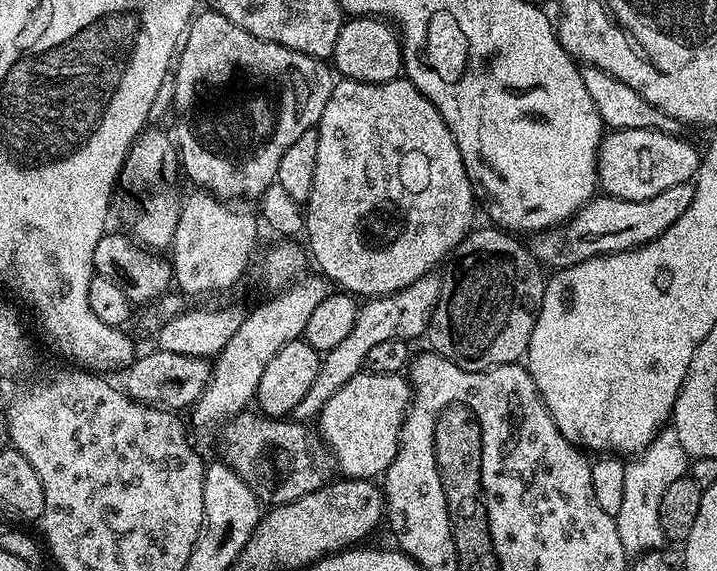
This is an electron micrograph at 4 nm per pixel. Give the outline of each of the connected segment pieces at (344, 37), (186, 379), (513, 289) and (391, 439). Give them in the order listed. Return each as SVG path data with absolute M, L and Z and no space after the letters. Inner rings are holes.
M354 16L345 19L342 30L338 30L338 42L334 42L330 57L331 67L343 79L367 84L385 84L397 79L401 75L403 63L404 53L397 29L378 16Z
M153 350L143 356L144 353L127 365L123 373L125 376L122 388L133 400L150 404L154 408L187 409L196 403L202 390L206 390L208 380L212 376L212 364L203 356L187 356L159 350Z
M487 226L488 228L477 227L475 230L469 231L464 237L464 241L456 247L454 255L451 257L450 263L447 265L448 273L443 273L440 282L440 297L436 303L436 308L432 311L432 317L428 320L428 331L426 333L427 347L431 351L438 353L439 356L444 356L450 362L454 362L460 368L466 369L468 372L487 372L490 368L496 368L500 364L515 364L525 359L528 351L528 343L530 342L530 334L534 330L534 322L540 313L542 306L542 298L544 297L544 285L546 283L545 273L542 271L541 265L538 263L535 256L527 247L524 248L519 244L515 235L509 234L495 226Z
M363 370L329 398L326 406L322 406L318 425L323 443L338 465L341 477L353 480L383 477L400 445L400 428L411 402L412 385L403 375L374 374Z

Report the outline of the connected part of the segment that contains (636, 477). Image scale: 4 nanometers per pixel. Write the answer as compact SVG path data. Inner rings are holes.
M671 426L661 427L643 452L633 455L625 463L622 506L614 517L625 553L643 554L665 547L662 522L658 522L658 506L662 506L662 494L666 494L666 486L678 482L678 478L686 475L689 468L690 458L686 450L682 450L682 442L678 442L678 434Z

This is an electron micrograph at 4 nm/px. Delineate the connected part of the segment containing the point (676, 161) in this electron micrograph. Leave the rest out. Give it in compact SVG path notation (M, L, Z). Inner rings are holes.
M618 128L609 131L600 142L600 155L596 162L598 184L607 195L617 196L619 200L645 200L662 194L670 186L687 184L700 168L701 153L680 134L658 132L654 128Z

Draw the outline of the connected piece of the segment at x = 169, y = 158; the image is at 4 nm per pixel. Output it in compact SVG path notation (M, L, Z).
M151 128L141 132L132 144L119 183L136 192L149 192L149 196L140 204L140 213L132 220L130 232L136 243L153 250L168 250L171 249L174 230L180 217L181 201L176 200L176 192L170 182L175 172L178 172L178 149L169 133L167 136Z

